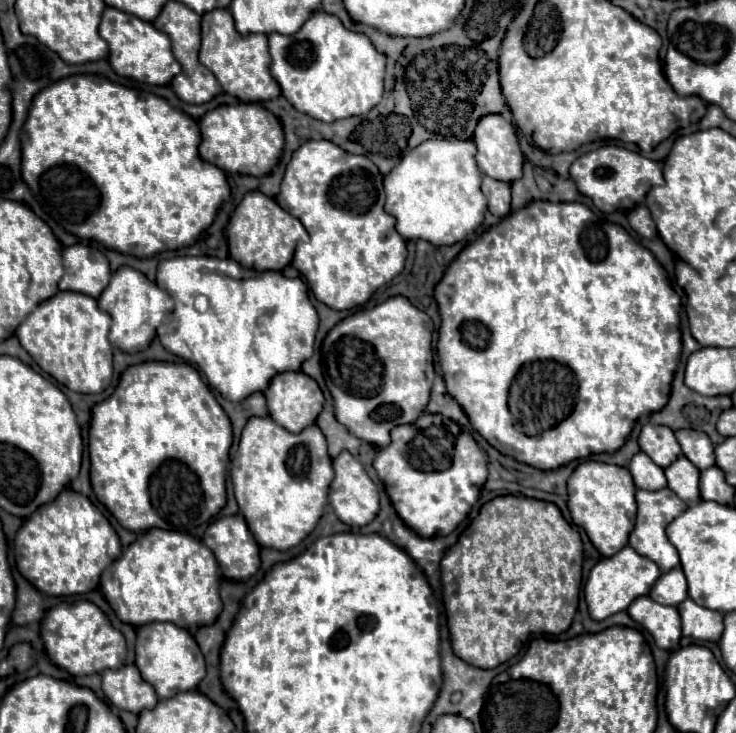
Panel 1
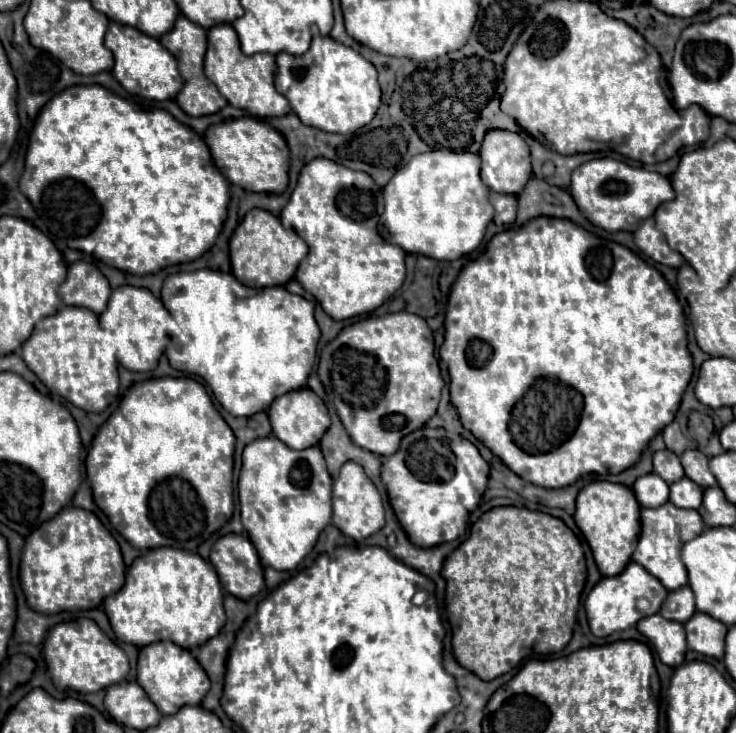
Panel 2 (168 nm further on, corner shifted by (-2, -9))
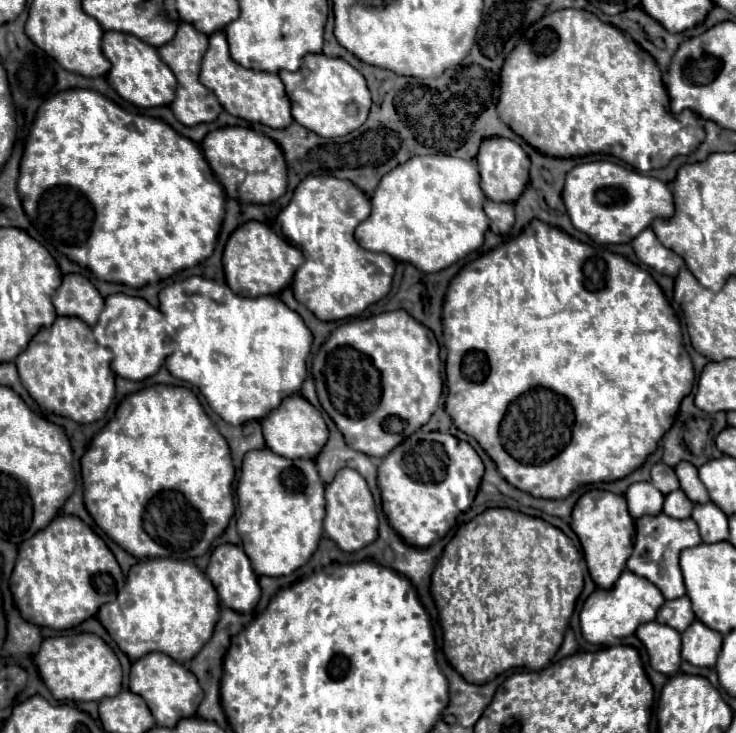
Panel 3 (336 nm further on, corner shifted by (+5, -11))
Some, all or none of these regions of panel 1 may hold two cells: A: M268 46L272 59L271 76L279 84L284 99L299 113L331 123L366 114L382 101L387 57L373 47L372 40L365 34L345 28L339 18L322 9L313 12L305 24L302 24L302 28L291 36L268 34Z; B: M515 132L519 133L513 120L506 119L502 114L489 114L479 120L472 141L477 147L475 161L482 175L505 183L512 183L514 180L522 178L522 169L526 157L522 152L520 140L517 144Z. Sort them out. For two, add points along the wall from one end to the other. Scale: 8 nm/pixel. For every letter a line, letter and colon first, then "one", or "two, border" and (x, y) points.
A: one
B: one

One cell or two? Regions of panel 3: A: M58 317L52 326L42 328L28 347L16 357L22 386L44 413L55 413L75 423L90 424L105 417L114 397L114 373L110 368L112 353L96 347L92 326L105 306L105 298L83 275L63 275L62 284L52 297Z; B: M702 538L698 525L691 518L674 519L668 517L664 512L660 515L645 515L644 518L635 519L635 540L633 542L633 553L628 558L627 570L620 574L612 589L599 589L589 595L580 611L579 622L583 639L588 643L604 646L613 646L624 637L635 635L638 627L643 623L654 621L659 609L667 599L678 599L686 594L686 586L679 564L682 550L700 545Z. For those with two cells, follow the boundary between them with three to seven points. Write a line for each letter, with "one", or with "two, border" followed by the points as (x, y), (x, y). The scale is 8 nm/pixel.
A: two, border (62, 317), (76, 316), (91, 326)
B: two, border (627, 570), (643, 576), (666, 599)

